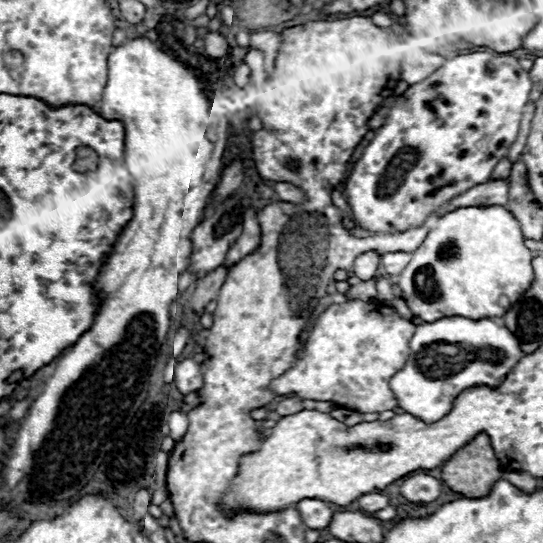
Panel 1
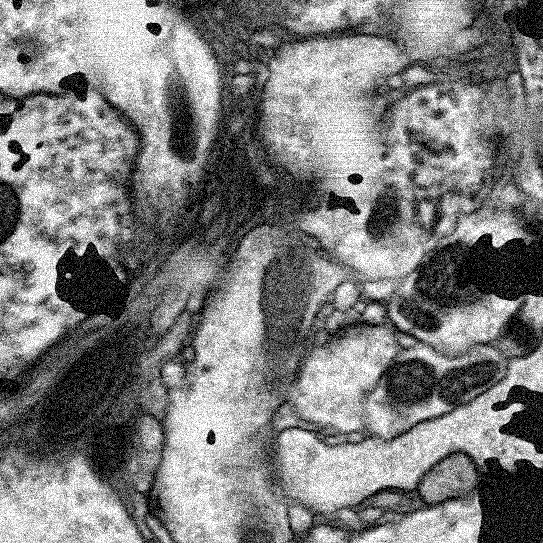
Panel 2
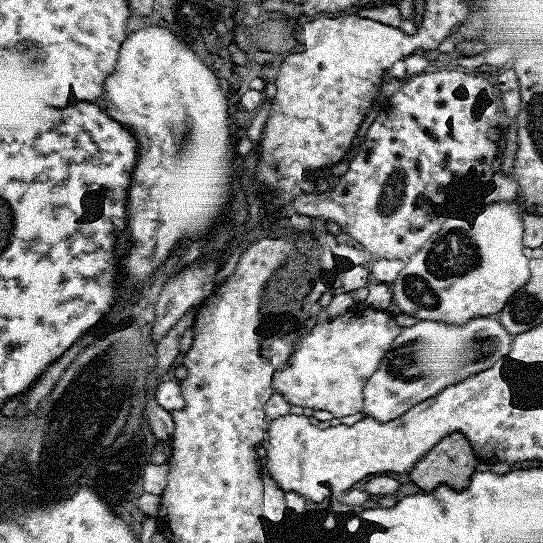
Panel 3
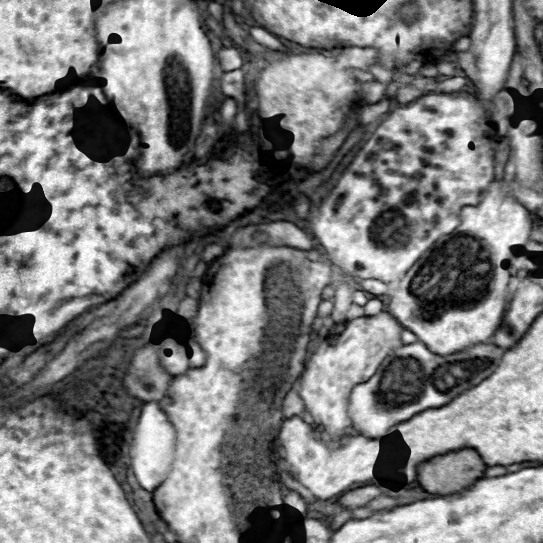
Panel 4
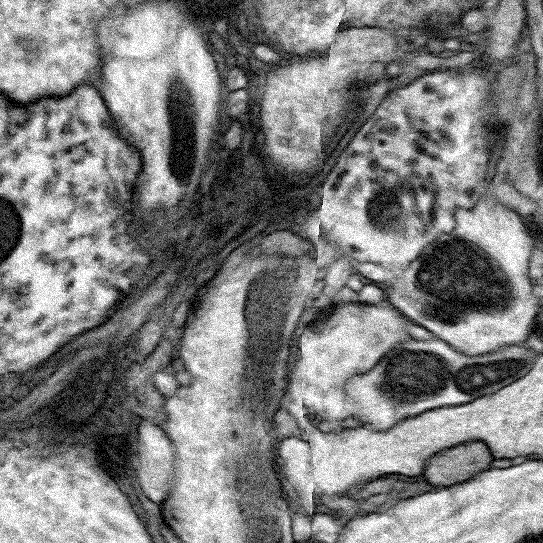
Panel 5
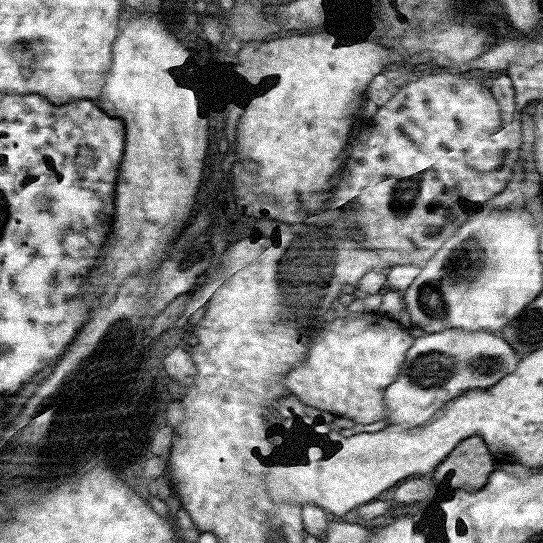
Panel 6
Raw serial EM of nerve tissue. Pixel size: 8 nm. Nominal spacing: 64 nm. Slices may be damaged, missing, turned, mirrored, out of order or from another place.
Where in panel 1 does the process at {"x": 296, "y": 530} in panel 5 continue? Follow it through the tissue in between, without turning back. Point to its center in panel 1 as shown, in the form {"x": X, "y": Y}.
{"x": 316, "y": 515}

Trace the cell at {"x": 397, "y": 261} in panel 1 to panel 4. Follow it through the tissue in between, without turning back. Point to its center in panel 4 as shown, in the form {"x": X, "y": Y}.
{"x": 370, "y": 286}

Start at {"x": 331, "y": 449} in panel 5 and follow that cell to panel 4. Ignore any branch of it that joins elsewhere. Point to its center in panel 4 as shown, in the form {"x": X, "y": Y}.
{"x": 542, "y": 407}

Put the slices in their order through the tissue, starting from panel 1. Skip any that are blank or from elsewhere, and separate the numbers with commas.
1, 6, 3, 2, 5, 4

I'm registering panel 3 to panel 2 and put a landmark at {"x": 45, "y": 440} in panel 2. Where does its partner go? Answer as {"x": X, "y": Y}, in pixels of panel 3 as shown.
{"x": 47, "y": 465}

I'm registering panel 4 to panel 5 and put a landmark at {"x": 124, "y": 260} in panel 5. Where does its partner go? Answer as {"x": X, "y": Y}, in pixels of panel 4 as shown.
{"x": 127, "y": 230}

